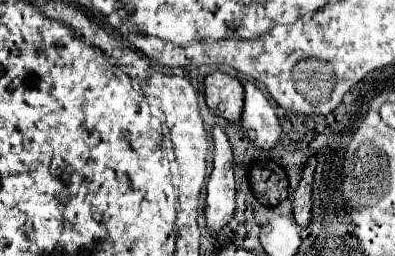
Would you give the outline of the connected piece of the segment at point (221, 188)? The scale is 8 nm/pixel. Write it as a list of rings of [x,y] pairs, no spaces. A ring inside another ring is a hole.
[[[221,127],[211,129],[215,143],[213,171],[207,183],[207,205],[205,217],[211,233],[217,233],[223,225],[231,221],[235,211],[235,179],[233,179],[233,153],[229,139]]]

